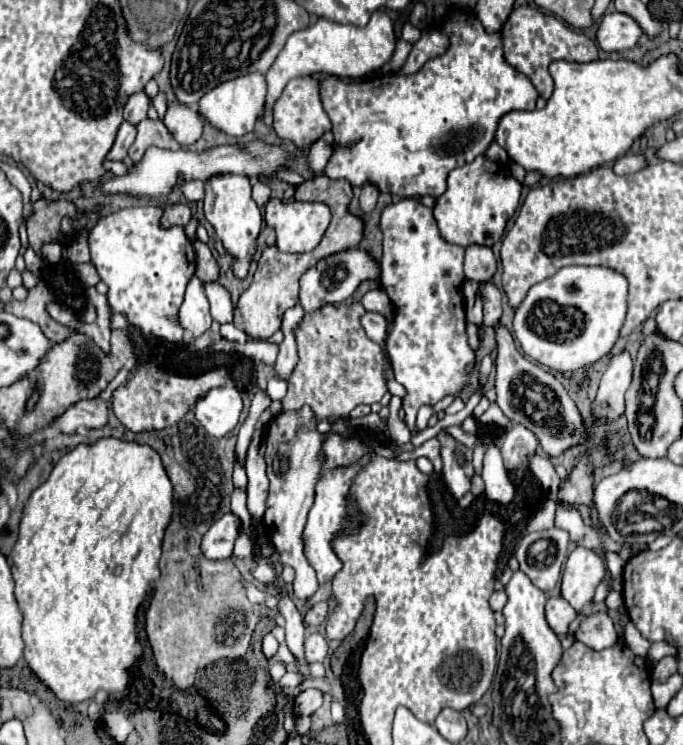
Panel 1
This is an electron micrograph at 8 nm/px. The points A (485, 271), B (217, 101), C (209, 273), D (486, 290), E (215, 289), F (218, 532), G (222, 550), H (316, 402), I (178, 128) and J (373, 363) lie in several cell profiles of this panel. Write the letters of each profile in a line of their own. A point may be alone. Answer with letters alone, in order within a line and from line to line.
A
B
C
D
E
F G
H J
I

